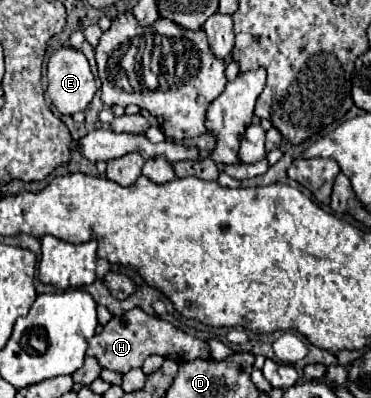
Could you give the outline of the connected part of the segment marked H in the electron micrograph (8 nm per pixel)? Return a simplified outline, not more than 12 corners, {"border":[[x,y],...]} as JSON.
{"border":[[140,308],[114,316],[88,344],[126,374],[152,354],[178,364],[210,350]]}

